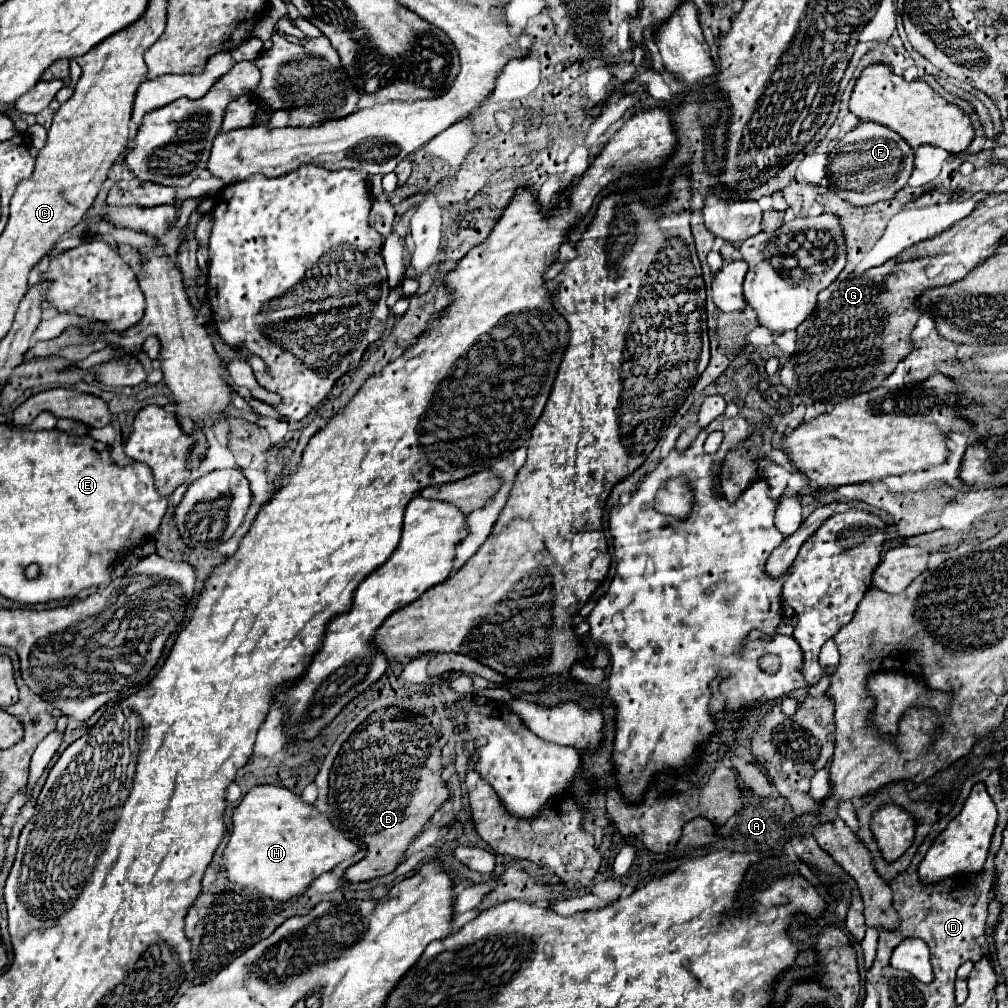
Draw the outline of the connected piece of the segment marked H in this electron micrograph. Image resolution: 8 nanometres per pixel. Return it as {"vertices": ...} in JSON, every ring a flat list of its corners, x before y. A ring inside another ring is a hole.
{"vertices":[[255,786,233,812,233,834,223,852,223,872,235,884,255,888,277,902,287,902,301,896,315,878,331,872,337,864,351,858,359,850,359,842,341,834,323,812,319,812,313,804,303,802,301,796,283,786]]}

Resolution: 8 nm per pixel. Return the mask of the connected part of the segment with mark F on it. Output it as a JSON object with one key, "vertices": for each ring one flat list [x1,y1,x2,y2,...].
{"vertices":[[865,122,859,124,857,130,853,130,845,140,831,148,833,166,841,166,841,170,839,172,831,170,829,180,837,196,851,198,855,194,857,204,867,206,877,200,889,198,907,184,913,172,913,158,915,154,911,146,897,132,883,128,875,122]]}

